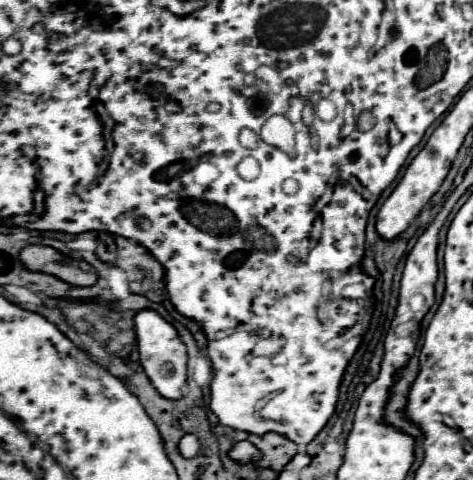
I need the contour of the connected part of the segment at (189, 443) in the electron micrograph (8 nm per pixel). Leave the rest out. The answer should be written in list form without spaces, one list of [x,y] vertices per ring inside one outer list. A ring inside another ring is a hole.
[[[185,435],[179,443],[179,449],[183,453],[183,457],[195,457],[199,451],[199,441],[195,435]]]

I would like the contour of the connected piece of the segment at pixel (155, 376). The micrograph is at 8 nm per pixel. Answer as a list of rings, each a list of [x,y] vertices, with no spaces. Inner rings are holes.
[[[141,309],[135,315],[135,333],[141,365],[149,375],[153,387],[167,399],[181,399],[187,385],[187,347],[181,341],[177,329],[169,321],[165,321],[155,309]]]

